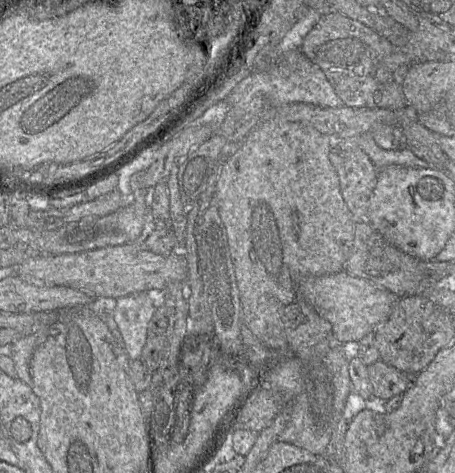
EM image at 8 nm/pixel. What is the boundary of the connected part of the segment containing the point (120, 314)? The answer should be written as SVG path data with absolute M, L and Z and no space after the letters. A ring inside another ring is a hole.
M145 292L130 294L111 303L111 315L124 341L130 360L141 359L148 325L156 308Z

